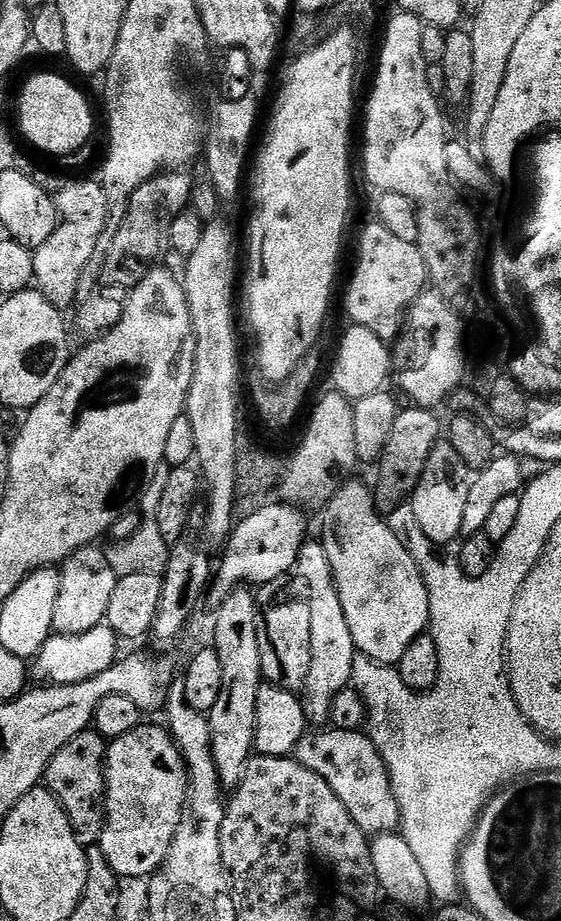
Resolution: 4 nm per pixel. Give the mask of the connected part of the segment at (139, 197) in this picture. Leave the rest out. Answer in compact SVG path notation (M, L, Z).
M165 170L134 190L126 218L102 266L101 281L105 285L131 290L148 273L149 268L159 261L156 260L159 256L169 255L172 246L170 226L174 226L174 218L179 212L185 211L191 202L194 180L186 173L184 170Z

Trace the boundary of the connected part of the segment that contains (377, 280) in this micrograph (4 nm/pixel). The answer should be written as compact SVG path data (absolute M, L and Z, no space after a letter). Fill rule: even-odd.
M378 222L360 236L360 245L356 248L356 269L352 272L352 281L348 284L348 316L358 328L378 334L385 342L395 341L400 334L402 317L408 307L420 297L429 283L428 267L416 244L399 240L386 226Z

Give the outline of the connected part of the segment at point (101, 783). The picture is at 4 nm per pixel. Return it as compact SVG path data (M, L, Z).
M89 730L70 738L44 771L43 787L58 798L62 810L66 810L66 818L70 818L70 826L74 834L85 846L96 846L100 843L100 835L104 829L106 814L106 782L104 781L104 758L108 755L108 744L104 737L94 730Z

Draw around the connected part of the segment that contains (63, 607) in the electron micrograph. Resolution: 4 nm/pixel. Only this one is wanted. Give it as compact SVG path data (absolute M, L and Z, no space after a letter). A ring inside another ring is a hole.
M103 547L79 548L73 556L69 556L60 568L58 602L54 605L52 623L53 633L58 636L81 636L86 634L86 630L94 630L94 626L105 623L106 606L110 606L117 579L117 574L108 561L107 551Z

